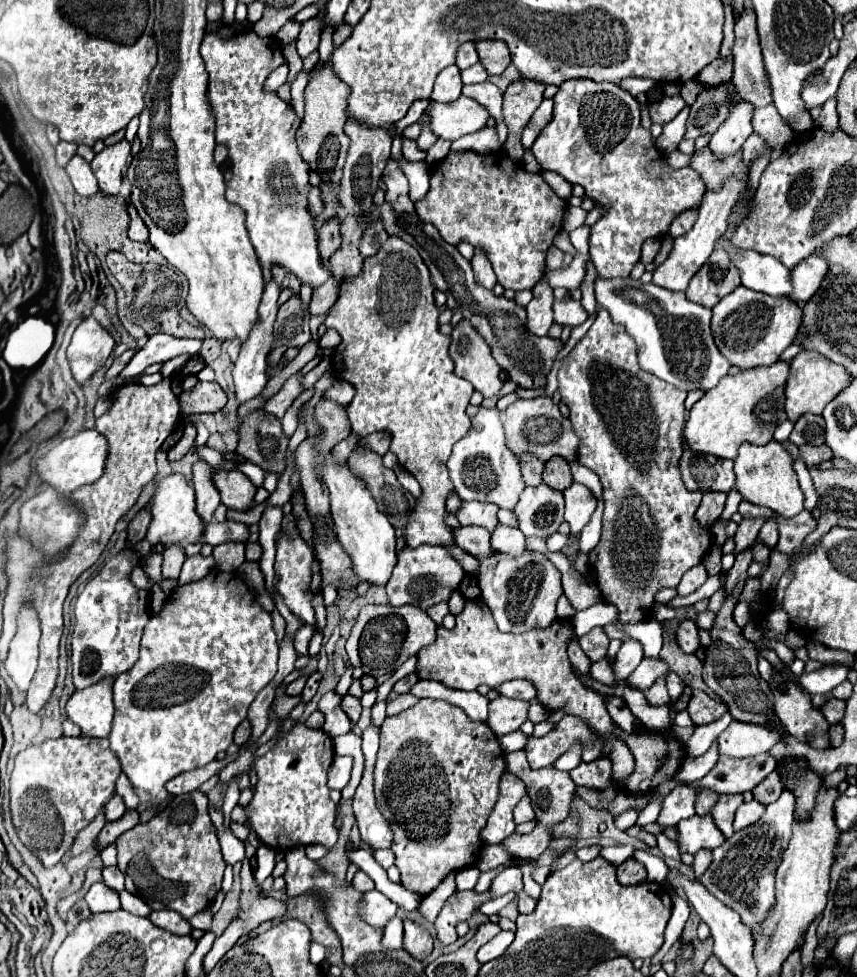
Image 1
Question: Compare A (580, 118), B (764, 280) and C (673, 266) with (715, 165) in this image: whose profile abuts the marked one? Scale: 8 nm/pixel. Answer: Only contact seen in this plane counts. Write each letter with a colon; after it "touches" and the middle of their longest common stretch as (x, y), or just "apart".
A: touches (700, 176)
B: apart
C: touches (726, 179)

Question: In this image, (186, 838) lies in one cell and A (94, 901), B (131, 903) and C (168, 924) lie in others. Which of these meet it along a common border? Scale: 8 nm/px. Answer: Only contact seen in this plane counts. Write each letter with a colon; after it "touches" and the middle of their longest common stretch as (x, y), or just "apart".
A: touches (110, 888)
B: touches (137, 896)
C: touches (172, 910)

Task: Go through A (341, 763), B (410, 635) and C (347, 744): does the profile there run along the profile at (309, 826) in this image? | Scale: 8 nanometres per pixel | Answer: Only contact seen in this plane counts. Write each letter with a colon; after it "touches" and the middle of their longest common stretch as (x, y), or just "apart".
A: touches (328, 771)
B: apart
C: touches (334, 818)

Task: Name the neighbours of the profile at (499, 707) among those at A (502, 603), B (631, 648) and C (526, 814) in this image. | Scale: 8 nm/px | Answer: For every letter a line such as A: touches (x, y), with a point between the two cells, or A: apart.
A: apart
B: apart
C: apart

